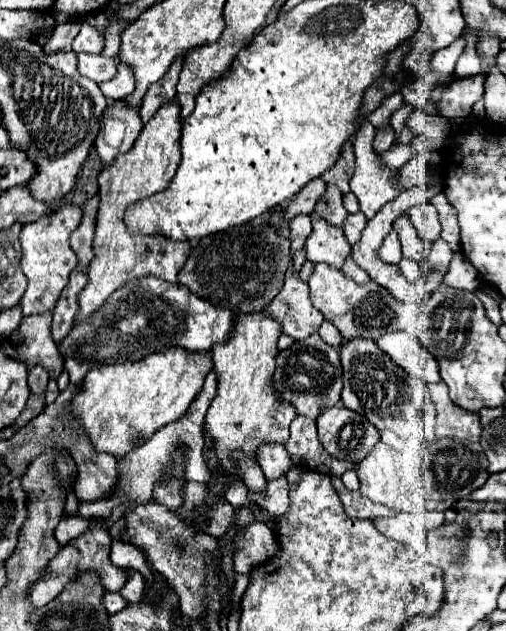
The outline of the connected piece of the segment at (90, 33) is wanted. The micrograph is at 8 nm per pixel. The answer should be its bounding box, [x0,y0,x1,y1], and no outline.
[71,23,103,53]

